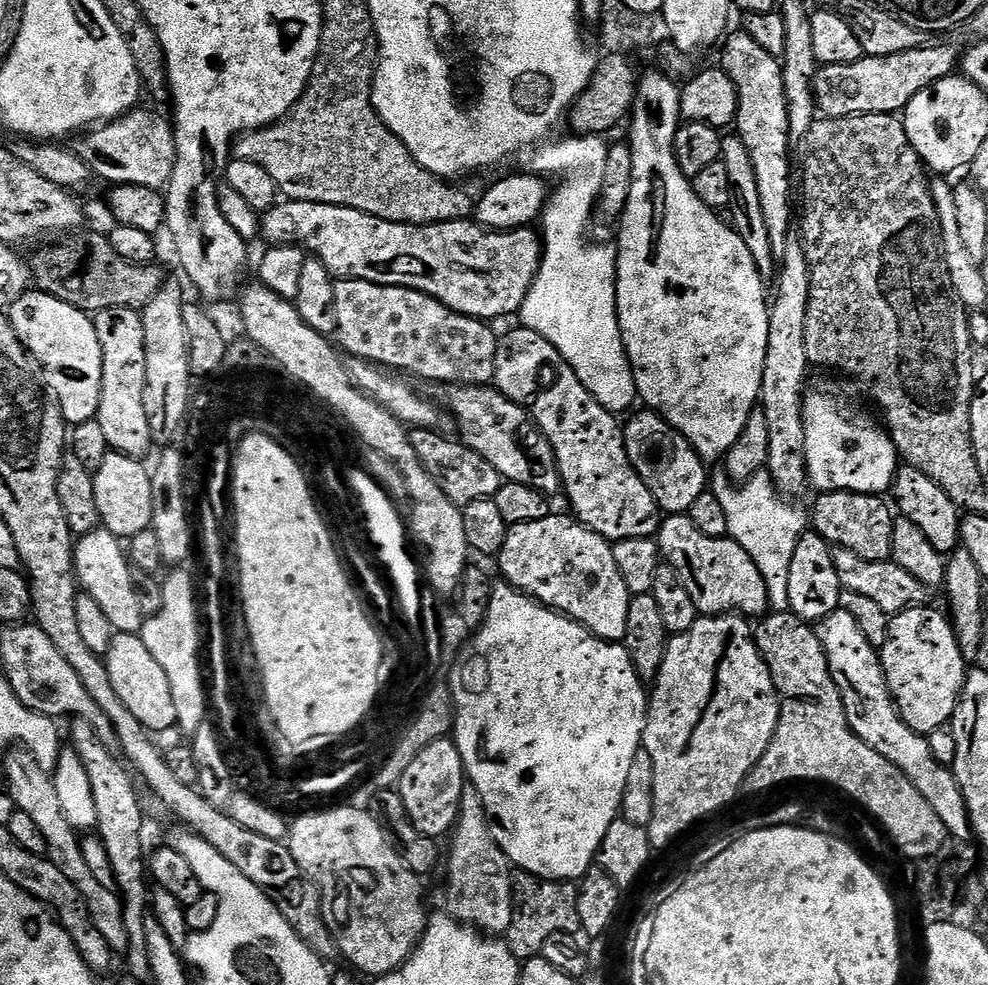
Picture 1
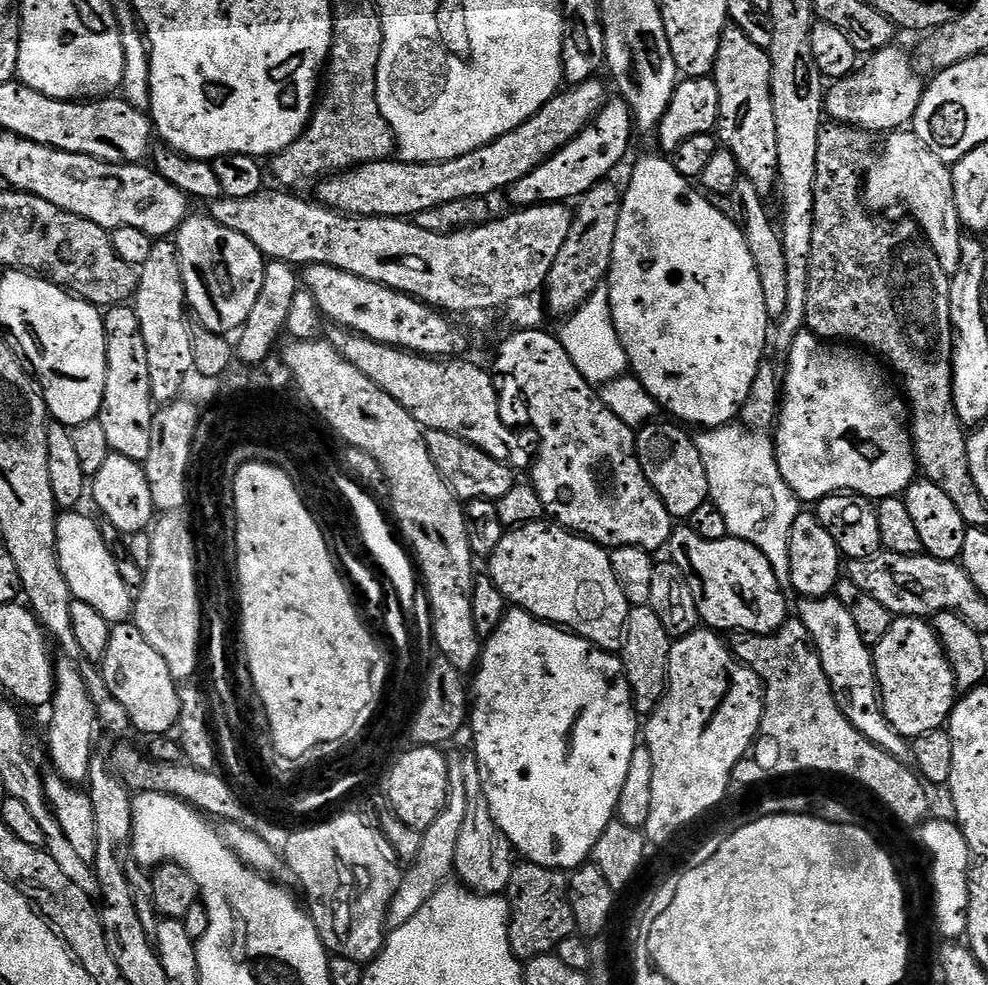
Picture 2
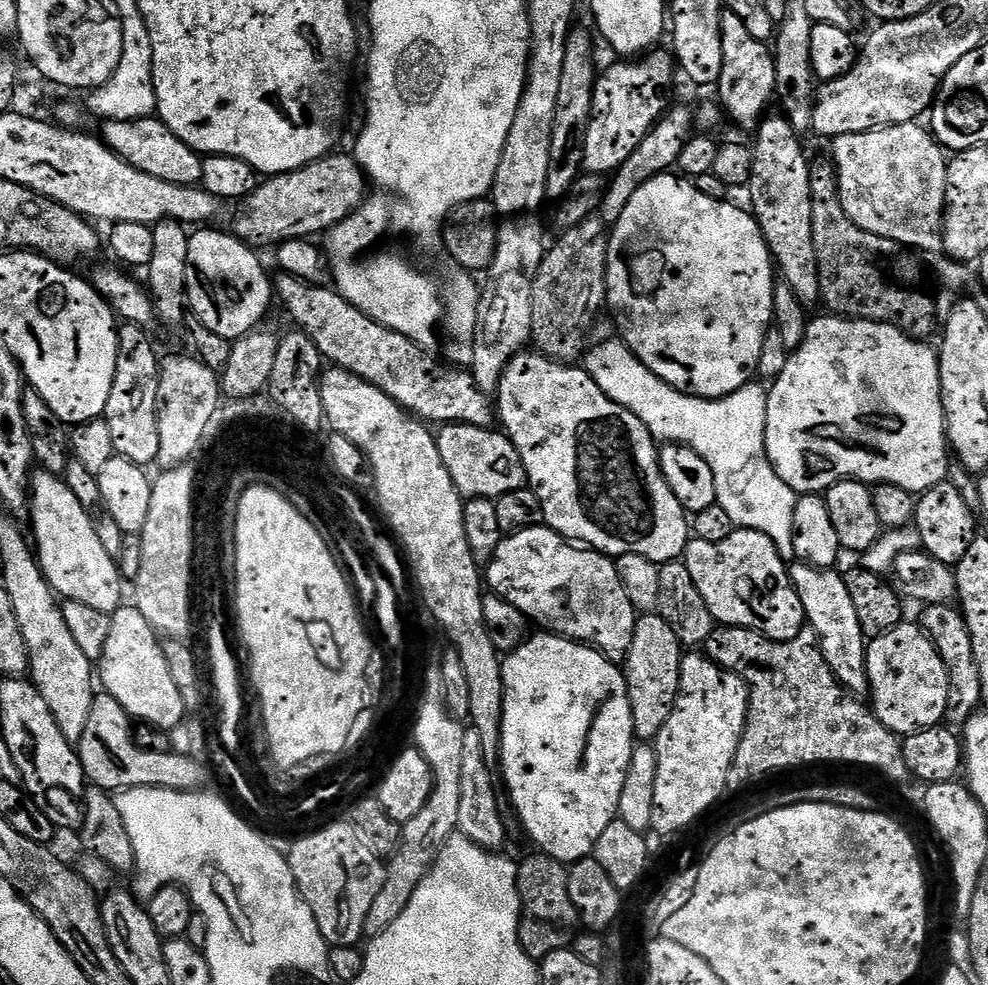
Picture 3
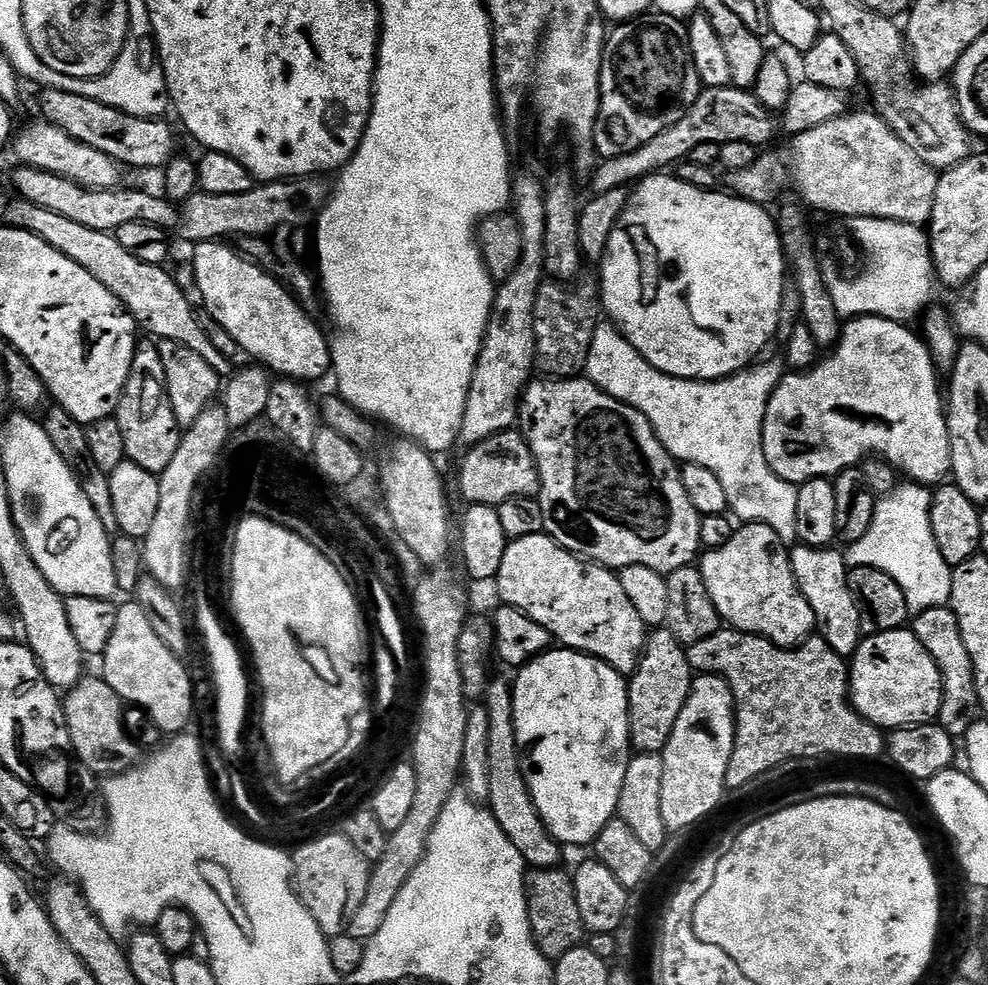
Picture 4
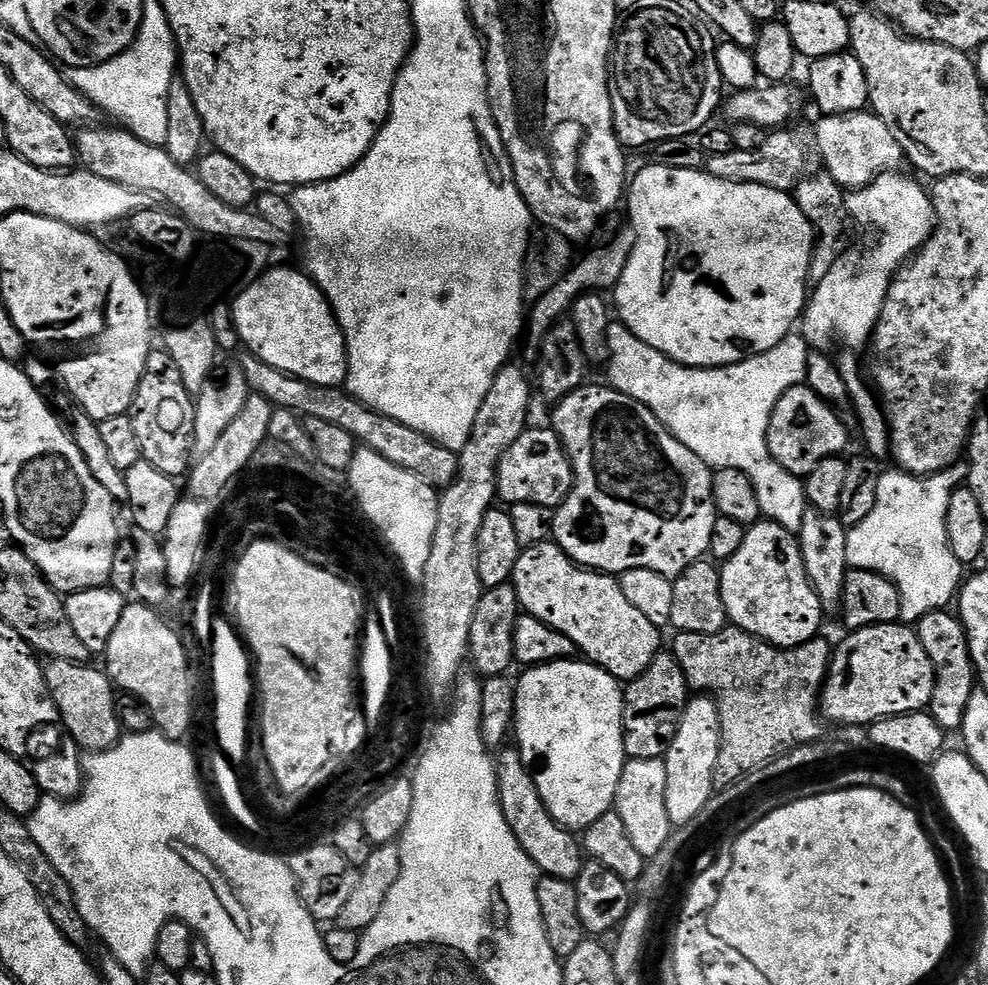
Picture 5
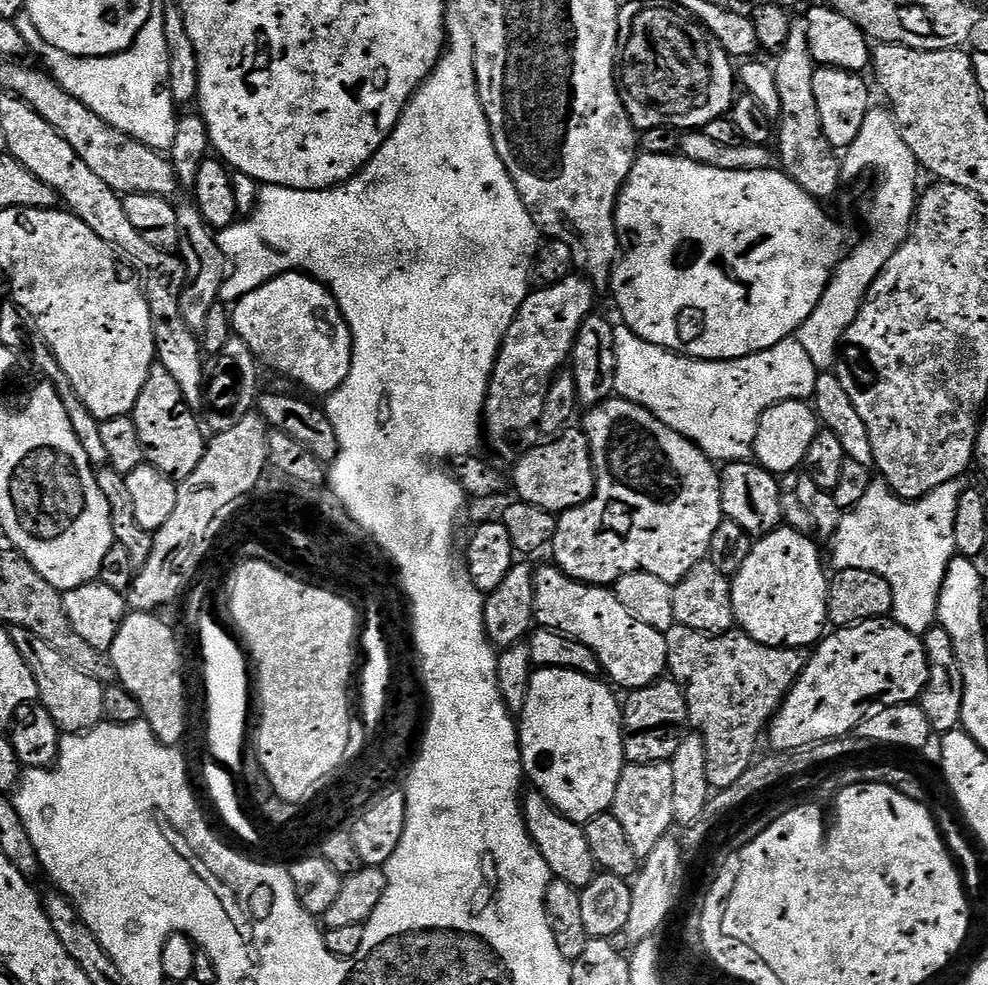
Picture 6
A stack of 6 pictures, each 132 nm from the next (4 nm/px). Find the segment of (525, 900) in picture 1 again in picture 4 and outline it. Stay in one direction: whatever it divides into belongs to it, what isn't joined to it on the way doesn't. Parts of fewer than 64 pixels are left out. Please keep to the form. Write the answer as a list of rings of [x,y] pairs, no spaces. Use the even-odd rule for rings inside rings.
[[[560,866],[554,868],[533,868],[525,871],[524,873],[524,893],[526,894],[526,906],[528,907],[528,917],[530,918],[530,930],[532,931],[532,937],[538,946],[538,950],[542,950],[542,954],[553,962],[562,959],[566,954],[570,954],[570,950],[581,947],[586,940],[582,914],[578,910],[578,898],[574,898],[574,882],[572,881],[571,875],[569,875],[567,871],[564,873],[562,869],[563,867]]]

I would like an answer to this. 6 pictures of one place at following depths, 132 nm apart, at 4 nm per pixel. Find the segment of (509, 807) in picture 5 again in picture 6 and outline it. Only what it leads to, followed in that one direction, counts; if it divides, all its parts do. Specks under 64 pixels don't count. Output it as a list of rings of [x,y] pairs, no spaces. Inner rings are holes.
[[[532,790],[529,793],[522,800],[524,825],[542,858],[546,858],[546,866],[555,879],[570,882],[570,886],[578,889],[585,888],[596,877],[598,869],[594,854],[590,854],[590,845],[586,842],[583,827],[556,811],[541,792]]]

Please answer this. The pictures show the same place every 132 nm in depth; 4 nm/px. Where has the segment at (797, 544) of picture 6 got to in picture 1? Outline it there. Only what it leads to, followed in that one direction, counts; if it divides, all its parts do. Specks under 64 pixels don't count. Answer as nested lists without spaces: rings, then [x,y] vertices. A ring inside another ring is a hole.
[[[668,514],[660,521],[658,533],[660,555],[663,563],[678,570],[678,578],[690,590],[694,606],[705,616],[743,614],[745,617],[760,618],[769,611],[766,582],[758,574],[758,566],[731,538],[719,540],[704,536],[686,514]]]

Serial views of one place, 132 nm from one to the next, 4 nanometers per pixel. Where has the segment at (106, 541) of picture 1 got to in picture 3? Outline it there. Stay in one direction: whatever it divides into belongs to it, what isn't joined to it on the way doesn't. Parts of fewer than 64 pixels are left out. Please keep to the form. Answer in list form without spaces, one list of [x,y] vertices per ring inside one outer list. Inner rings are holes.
[[[43,470],[37,471],[32,477],[30,489],[30,513],[32,512],[32,528],[36,531],[34,536],[34,551],[39,559],[40,568],[44,577],[48,579],[49,586],[57,597],[74,602],[83,602],[93,610],[102,610],[109,614],[117,612],[125,603],[125,581],[120,575],[117,561],[106,554],[105,547],[98,540],[95,533],[96,525],[93,517],[68,489],[64,480],[59,476],[52,476]]]

